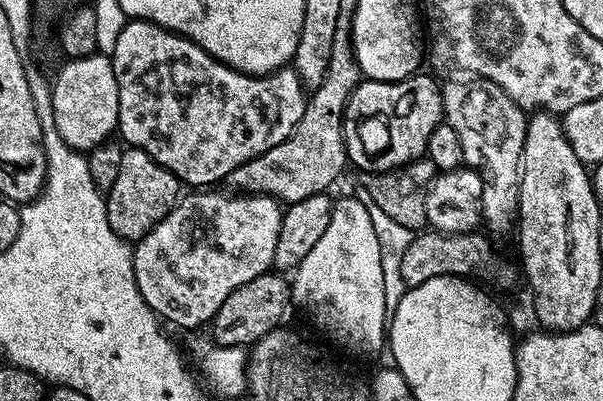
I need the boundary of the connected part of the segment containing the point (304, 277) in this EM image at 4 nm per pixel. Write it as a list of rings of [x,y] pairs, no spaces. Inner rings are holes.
[[[356,196],[335,201],[324,236],[292,272],[290,296],[293,305],[311,314],[336,345],[354,354],[381,355],[388,342],[388,311],[380,269],[380,240],[376,240],[368,208]]]

